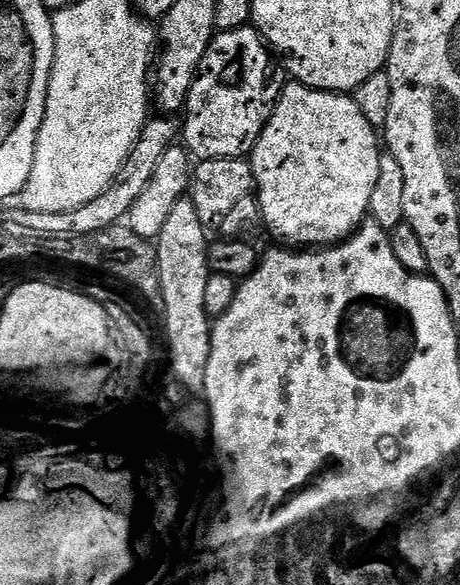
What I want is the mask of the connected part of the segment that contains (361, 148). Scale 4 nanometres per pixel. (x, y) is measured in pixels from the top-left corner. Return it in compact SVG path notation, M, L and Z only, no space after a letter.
M295 80L289 81L289 83L285 90L283 87L279 91L268 123L265 124L264 130L250 155L254 180L256 181L255 189L258 191L262 216L269 235L272 233L274 237L281 238L284 241L281 243L292 248L327 248L343 242L345 238L352 237L369 217L370 195L374 192L374 183L378 181L378 164L382 153L382 142L378 137L377 127L369 124L366 116L362 116L362 112L358 112L358 104L347 93L312 90Z

